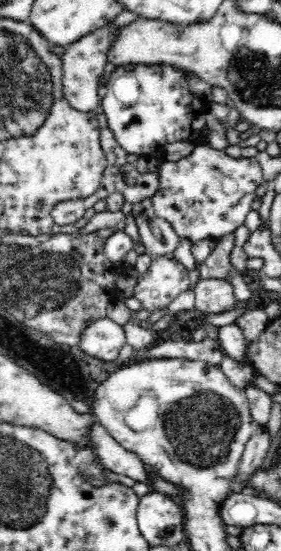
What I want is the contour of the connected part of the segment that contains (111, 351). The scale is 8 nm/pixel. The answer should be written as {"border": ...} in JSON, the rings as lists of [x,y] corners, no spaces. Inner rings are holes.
{"border":[[[108,317],[94,319],[84,327],[77,346],[90,358],[112,362],[126,343],[125,329]]]}

